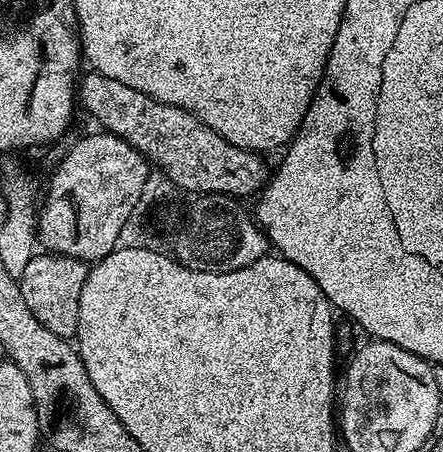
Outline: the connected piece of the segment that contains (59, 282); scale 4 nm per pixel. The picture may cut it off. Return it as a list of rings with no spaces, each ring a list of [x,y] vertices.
[[[39,251],[29,259],[24,274],[19,277],[21,295],[25,295],[29,311],[33,311],[33,315],[37,315],[37,323],[41,323],[41,327],[49,327],[53,335],[74,338],[81,307],[81,287],[85,287],[88,268],[88,262],[78,261],[75,257]]]

